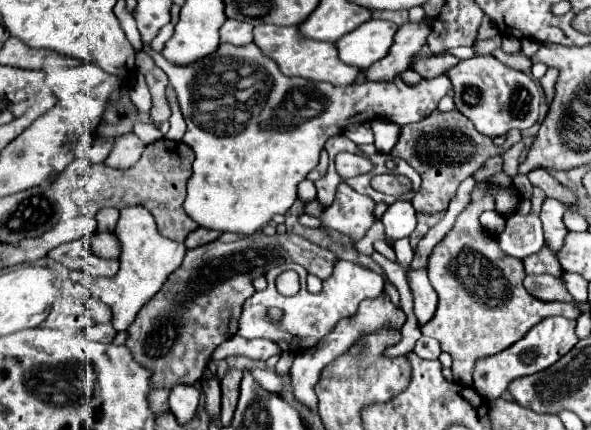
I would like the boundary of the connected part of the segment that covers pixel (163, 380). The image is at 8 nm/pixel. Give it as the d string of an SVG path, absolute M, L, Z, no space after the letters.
M262 230L258 234L250 234L250 238L242 234L224 232L216 242L188 250L182 266L174 270L174 274L170 274L170 278L164 282L162 290L154 294L154 298L150 298L146 306L142 306L136 320L128 328L126 346L132 350L132 356L138 364L152 370L152 378L150 378L152 388L168 388L168 386L174 386L174 382L194 384L196 380L200 380L202 370L206 368L210 354L216 350L216 346L220 346L224 340L237 334L242 304L246 298L254 294L254 288L252 288L254 270L256 270L256 276L262 276L266 274L266 270L284 262L302 264L308 274L314 274L320 280L326 280L334 270L334 262L340 262L340 258L334 252L320 248L308 238L302 238L298 234L286 232L286 234L266 236Z

